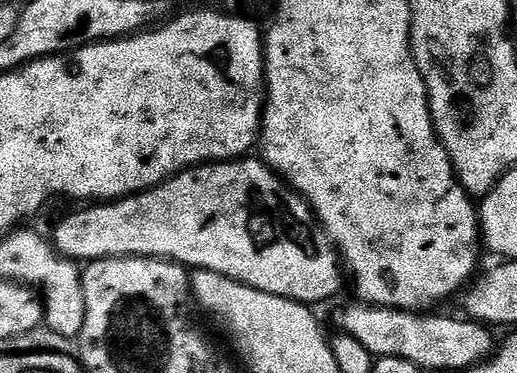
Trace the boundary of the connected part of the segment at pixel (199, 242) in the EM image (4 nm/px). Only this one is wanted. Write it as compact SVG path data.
M245 156L230 162L209 162L202 166L194 166L183 170L182 173L176 174L152 190L143 190L140 194L129 194L128 197L113 201L111 204L92 204L87 207L89 210L76 210L73 214L66 215L57 224L56 231L50 234L51 241L62 257L70 258L77 264L95 262L98 258L166 258L180 263L185 268L218 272L222 276L233 278L236 282L246 284L255 290L270 292L274 296L282 296L295 302L313 304L312 302L324 302L327 298L334 297L340 290L342 263L336 247L332 245L332 239L324 231L324 227L308 207L307 202L295 190L289 188L284 179L268 167L267 162L259 157L256 157L257 159L252 157Z

